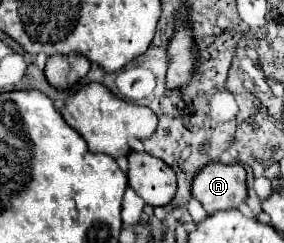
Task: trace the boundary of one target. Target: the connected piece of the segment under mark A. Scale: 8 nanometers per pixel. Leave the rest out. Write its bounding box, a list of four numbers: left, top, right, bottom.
[193,165,247,215]

